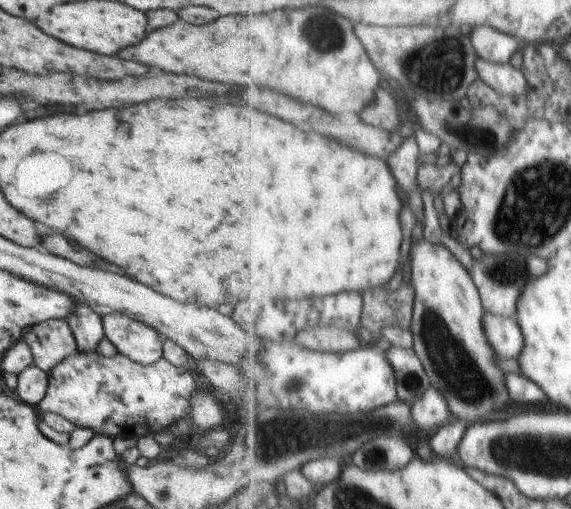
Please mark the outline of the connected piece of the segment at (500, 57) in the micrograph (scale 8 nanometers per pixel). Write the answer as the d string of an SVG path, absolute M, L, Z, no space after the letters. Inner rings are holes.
M490 26L474 28L470 34L470 40L474 43L480 57L495 63L508 63L518 50L522 50L520 46L522 42Z

